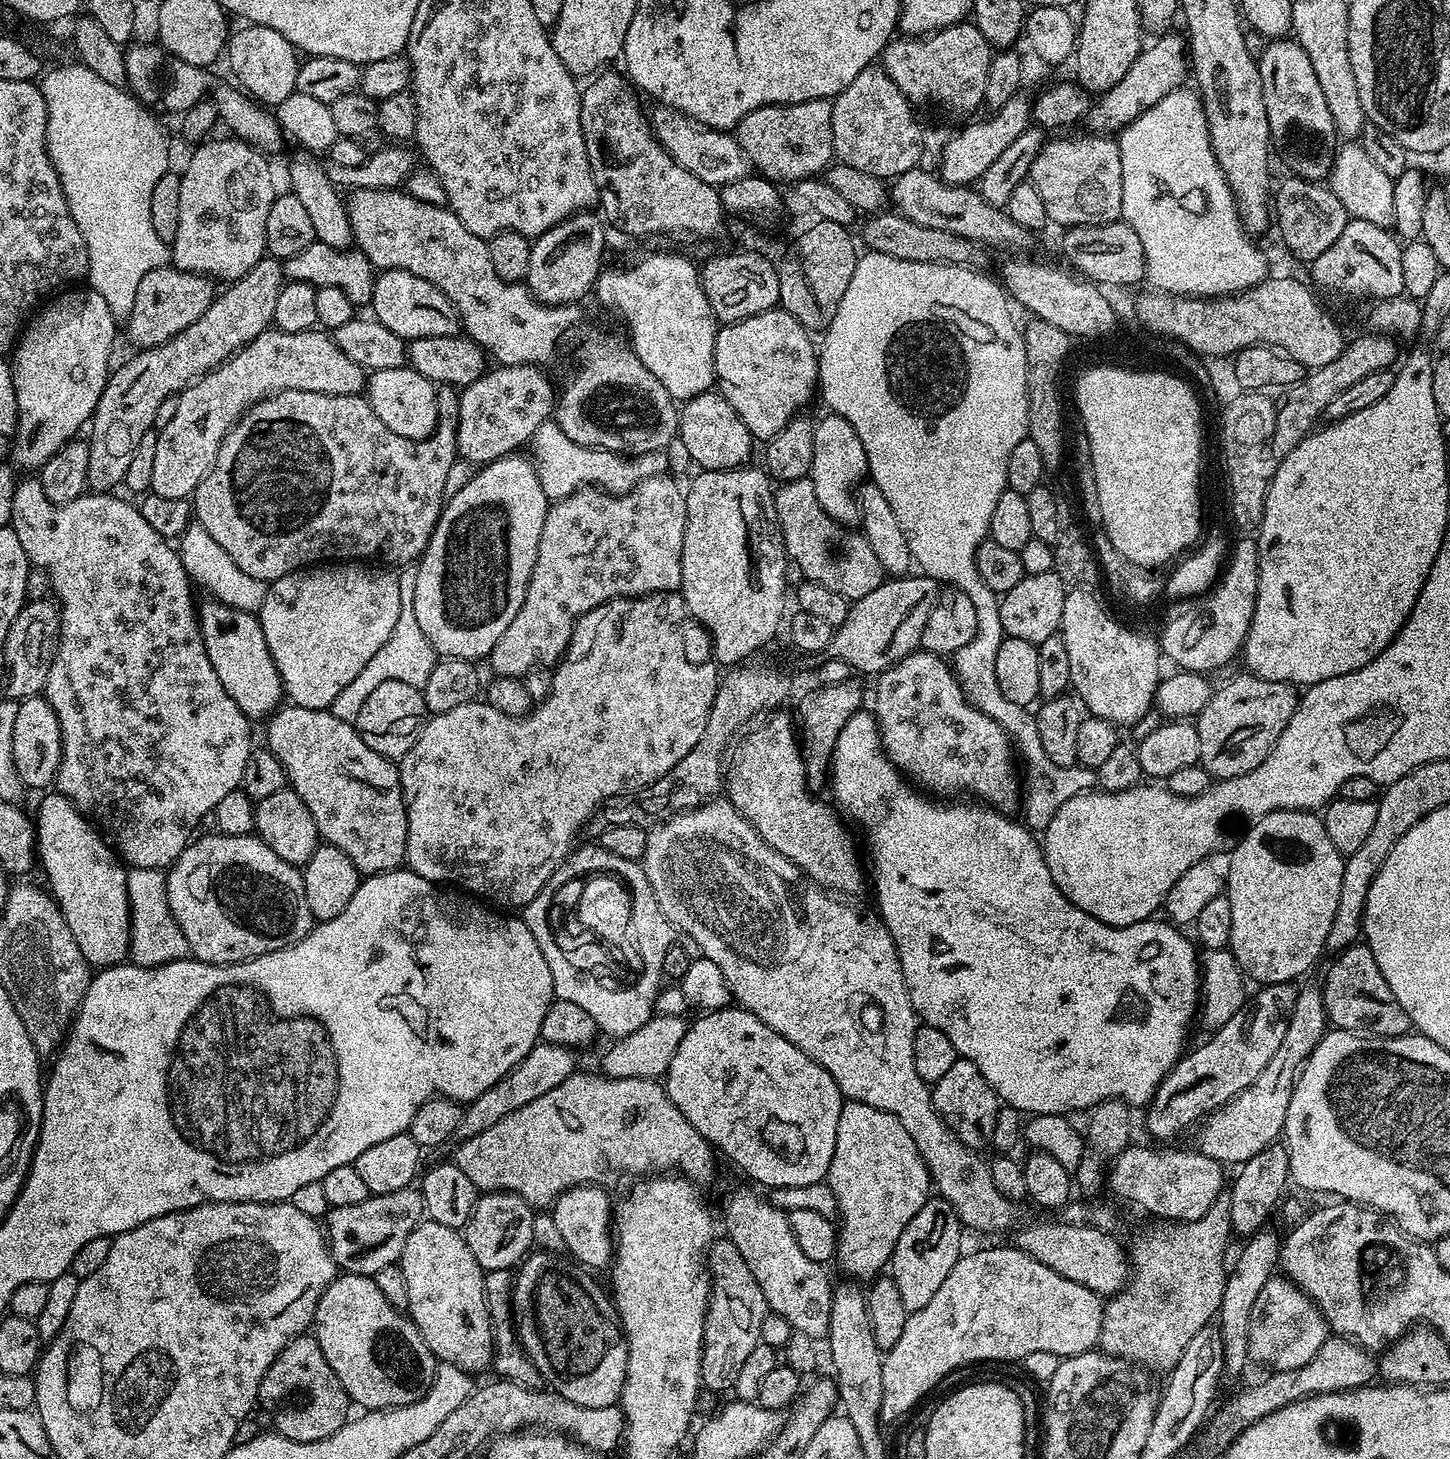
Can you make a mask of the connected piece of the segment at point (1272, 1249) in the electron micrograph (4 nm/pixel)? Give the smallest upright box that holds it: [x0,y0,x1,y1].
[1218,1230,1281,1377]

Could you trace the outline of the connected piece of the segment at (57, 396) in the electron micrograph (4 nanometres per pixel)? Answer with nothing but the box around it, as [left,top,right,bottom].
[10,286,118,465]

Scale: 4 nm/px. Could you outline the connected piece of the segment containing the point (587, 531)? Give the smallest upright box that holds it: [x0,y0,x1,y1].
[490,475,686,676]

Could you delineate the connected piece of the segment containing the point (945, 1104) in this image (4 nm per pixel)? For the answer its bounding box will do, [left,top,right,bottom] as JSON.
[931,1058,1002,1150]

